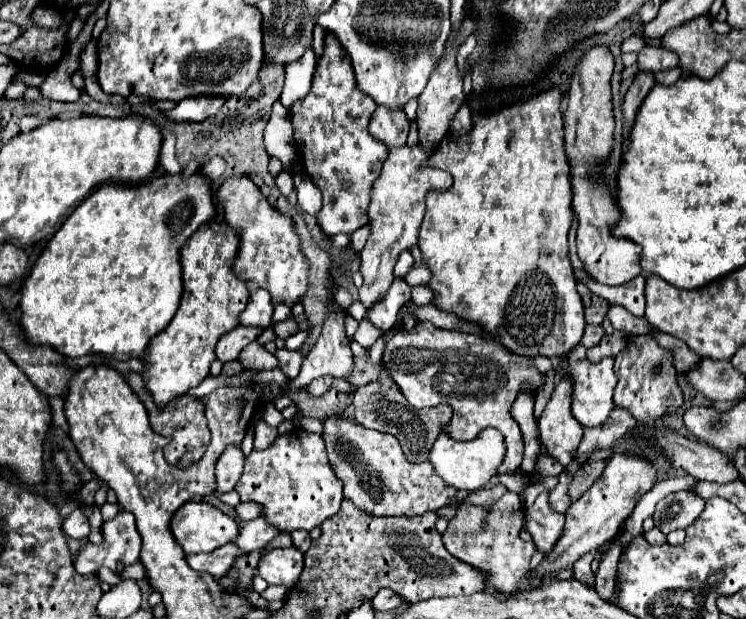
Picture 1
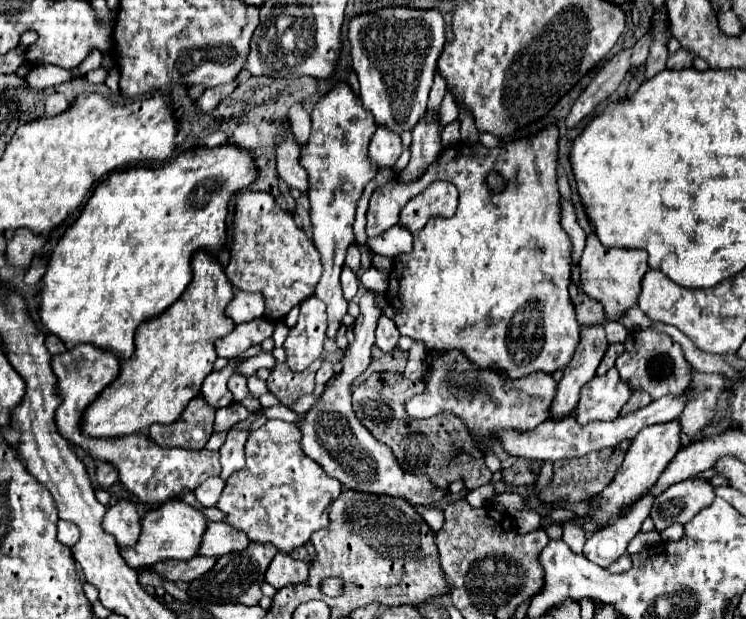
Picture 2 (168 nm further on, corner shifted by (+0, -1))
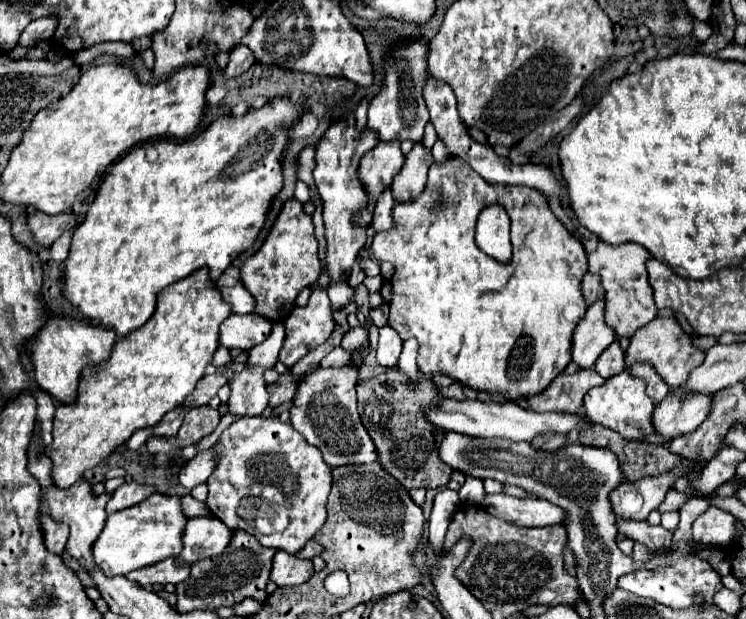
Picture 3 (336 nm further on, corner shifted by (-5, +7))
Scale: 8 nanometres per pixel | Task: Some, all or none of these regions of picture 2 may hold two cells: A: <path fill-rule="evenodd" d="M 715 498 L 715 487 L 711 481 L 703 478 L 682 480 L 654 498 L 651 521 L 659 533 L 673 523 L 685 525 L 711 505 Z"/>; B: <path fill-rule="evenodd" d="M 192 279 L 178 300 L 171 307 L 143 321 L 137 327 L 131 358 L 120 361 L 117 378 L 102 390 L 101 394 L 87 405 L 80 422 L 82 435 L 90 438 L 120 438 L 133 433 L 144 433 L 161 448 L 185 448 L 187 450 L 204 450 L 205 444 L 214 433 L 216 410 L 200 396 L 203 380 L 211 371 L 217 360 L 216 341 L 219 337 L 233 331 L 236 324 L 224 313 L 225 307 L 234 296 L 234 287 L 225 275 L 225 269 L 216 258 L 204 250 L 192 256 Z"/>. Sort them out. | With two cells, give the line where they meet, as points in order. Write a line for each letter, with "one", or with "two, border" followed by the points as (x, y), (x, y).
A: one
B: two, border (199, 396), (194, 397), (174, 421), (168, 424), (155, 423), (146, 431), (147, 433)

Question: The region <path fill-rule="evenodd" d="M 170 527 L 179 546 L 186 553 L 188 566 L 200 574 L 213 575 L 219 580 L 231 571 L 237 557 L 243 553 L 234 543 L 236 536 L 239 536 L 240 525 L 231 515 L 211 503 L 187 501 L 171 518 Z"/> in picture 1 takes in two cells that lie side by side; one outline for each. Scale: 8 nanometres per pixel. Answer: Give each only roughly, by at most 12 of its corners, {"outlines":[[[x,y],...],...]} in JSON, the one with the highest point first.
{"outlines":[[[205,501],[171,518],[186,555],[235,542],[237,521]],[[234,542],[210,553],[186,555],[188,566],[200,574],[221,579],[239,554]]]}

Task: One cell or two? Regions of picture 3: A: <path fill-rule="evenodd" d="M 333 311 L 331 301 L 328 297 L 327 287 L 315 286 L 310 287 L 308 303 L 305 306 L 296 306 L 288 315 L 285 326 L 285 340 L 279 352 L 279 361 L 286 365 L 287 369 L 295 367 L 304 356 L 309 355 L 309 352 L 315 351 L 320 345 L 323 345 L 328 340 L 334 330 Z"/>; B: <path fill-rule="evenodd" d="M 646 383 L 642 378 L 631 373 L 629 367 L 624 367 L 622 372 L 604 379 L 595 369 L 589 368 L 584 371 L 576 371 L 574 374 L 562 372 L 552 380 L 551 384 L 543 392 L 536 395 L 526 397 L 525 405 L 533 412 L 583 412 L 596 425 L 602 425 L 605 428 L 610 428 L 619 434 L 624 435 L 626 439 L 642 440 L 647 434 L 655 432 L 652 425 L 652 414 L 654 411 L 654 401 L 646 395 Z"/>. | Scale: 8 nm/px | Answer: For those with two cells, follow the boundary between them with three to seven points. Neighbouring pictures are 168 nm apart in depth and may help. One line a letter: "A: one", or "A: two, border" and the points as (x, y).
A: one
B: two, border (605, 379), (583, 397), (582, 410)

